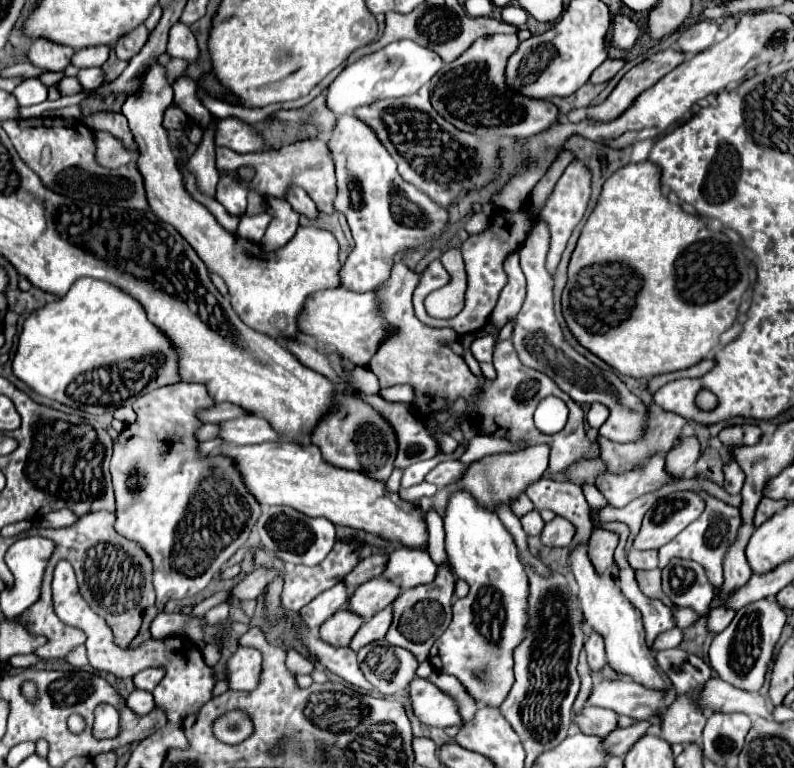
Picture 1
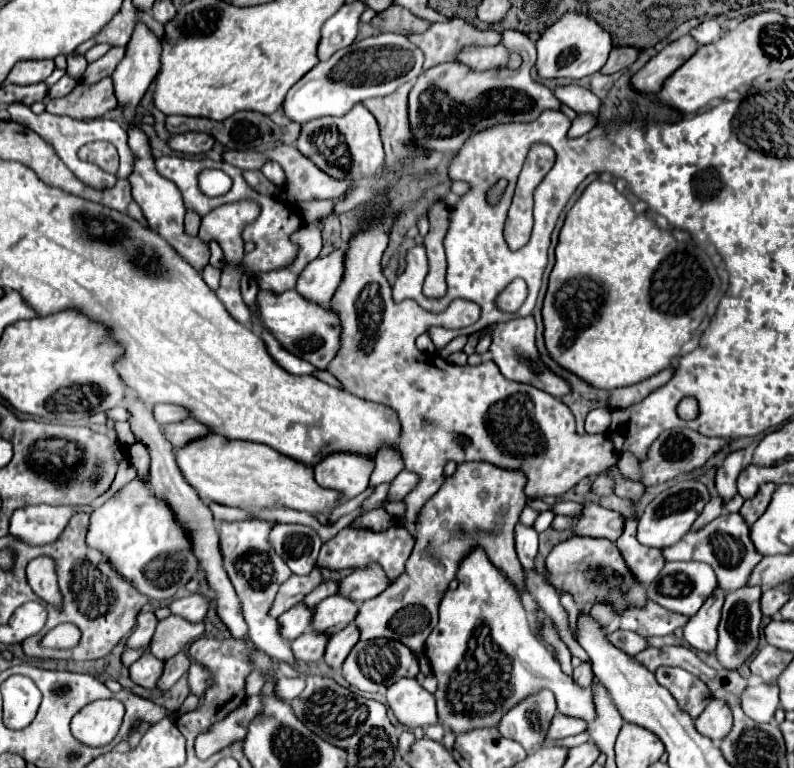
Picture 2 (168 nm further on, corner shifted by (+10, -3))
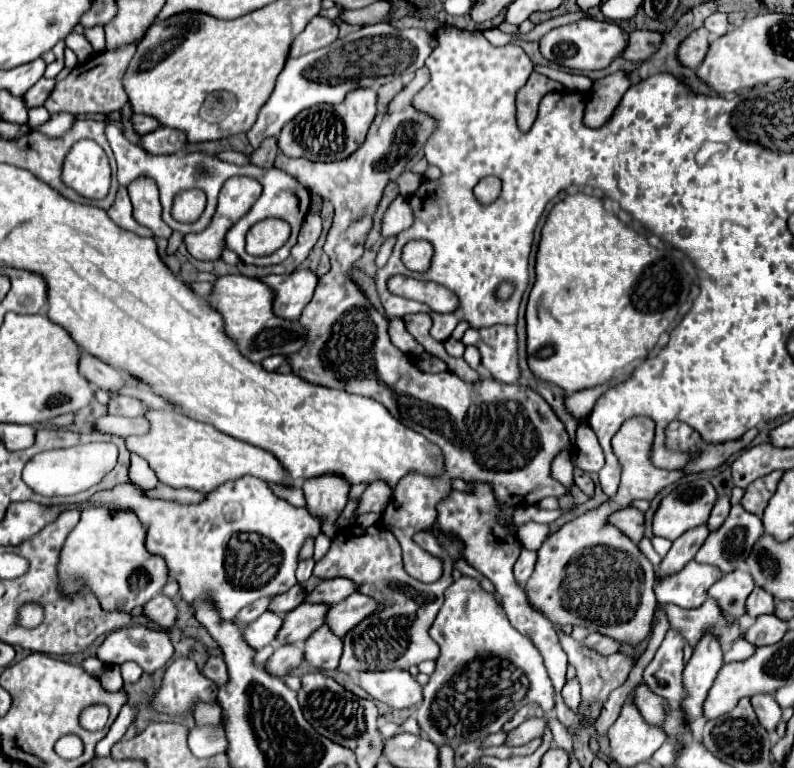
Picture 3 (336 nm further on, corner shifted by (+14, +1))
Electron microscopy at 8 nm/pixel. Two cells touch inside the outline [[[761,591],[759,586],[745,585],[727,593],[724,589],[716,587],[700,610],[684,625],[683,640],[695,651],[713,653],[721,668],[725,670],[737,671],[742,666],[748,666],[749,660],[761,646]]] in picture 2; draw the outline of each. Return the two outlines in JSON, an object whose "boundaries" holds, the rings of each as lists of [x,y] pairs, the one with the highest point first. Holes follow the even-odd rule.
{"boundaries":[[[[759,586],[738,588],[726,594],[721,619],[717,629],[718,643],[714,655],[721,668],[737,671],[742,666],[748,666],[751,657],[761,646],[760,624],[762,624],[761,591]]],[[[716,587],[700,610],[683,627],[683,640],[695,651],[714,653],[718,643],[718,626],[727,592]]]]}

